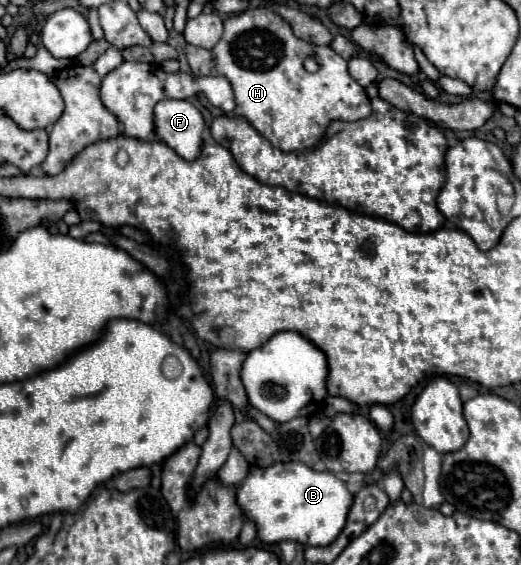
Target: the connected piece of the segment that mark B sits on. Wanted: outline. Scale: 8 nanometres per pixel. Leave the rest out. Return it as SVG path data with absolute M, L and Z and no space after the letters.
M288 461L270 467L250 467L246 479L236 489L236 501L242 515L256 523L262 543L294 541L300 545L326 547L344 529L352 493L344 481L336 479L330 471L318 473L298 461Z

